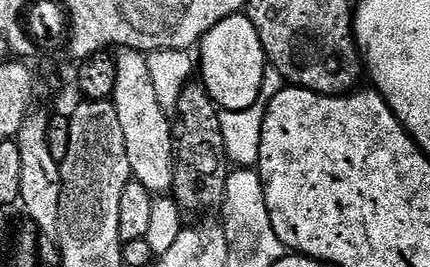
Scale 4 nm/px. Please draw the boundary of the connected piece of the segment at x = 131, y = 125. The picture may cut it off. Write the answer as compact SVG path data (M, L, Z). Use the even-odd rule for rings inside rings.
M121 49L115 59L118 80L110 100L116 105L118 120L122 123L122 136L126 136L126 156L130 156L133 179L143 184L154 196L167 195L174 184L176 163L169 111L164 110L158 102L154 80L150 80L150 64L141 51Z

